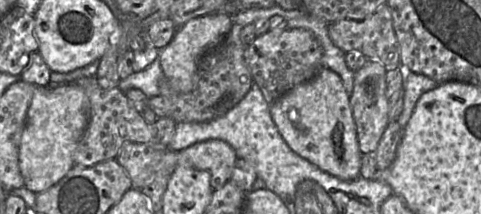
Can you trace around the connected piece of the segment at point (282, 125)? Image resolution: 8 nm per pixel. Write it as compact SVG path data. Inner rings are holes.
M323 67L314 78L270 104L270 115L281 137L296 154L339 179L350 181L360 176L362 154L356 125L349 96L337 73Z

